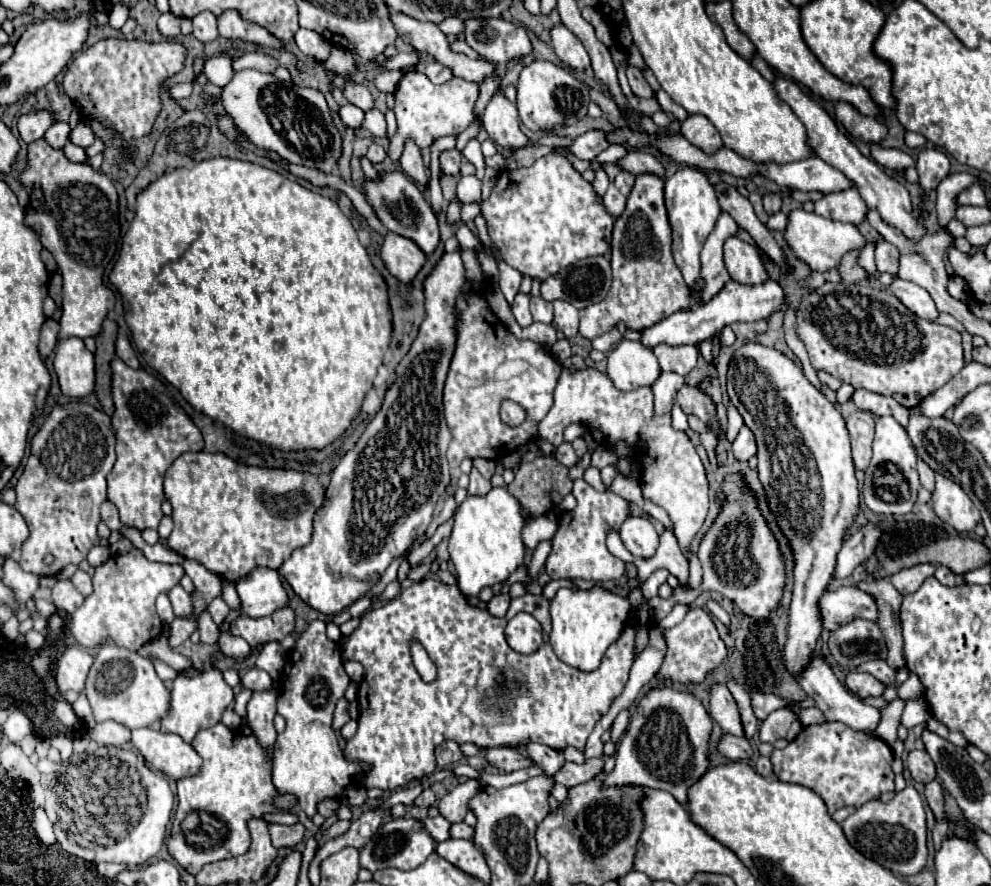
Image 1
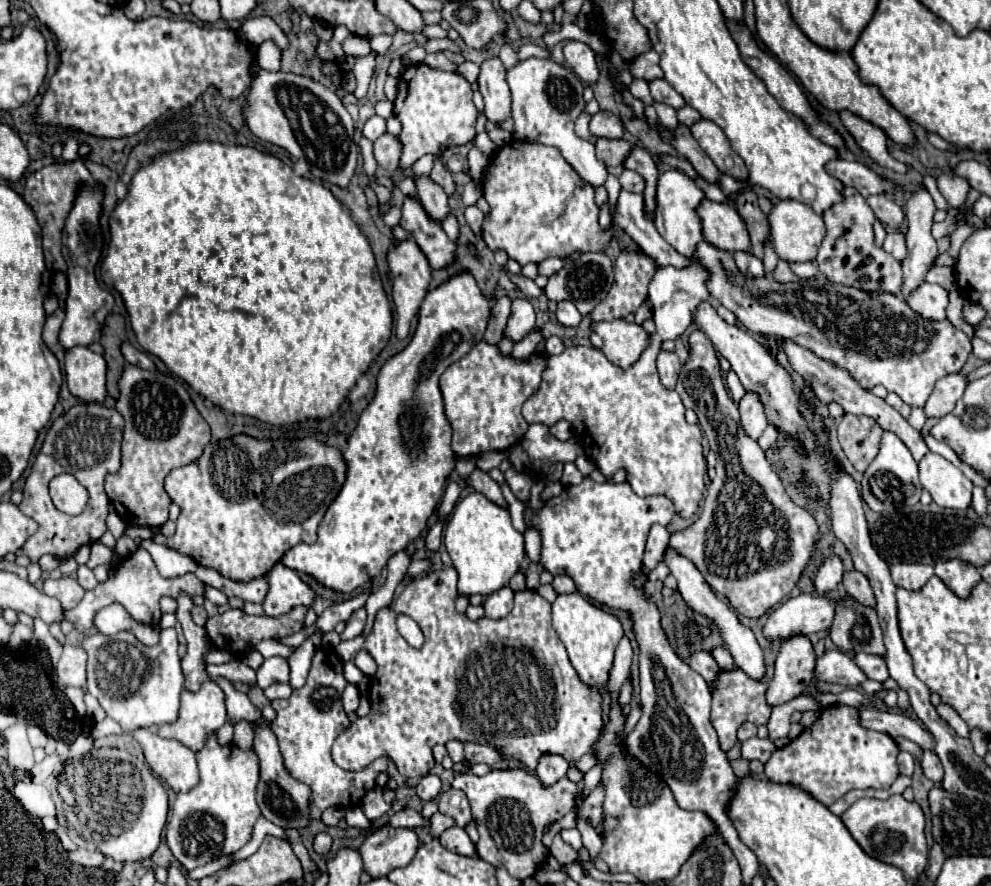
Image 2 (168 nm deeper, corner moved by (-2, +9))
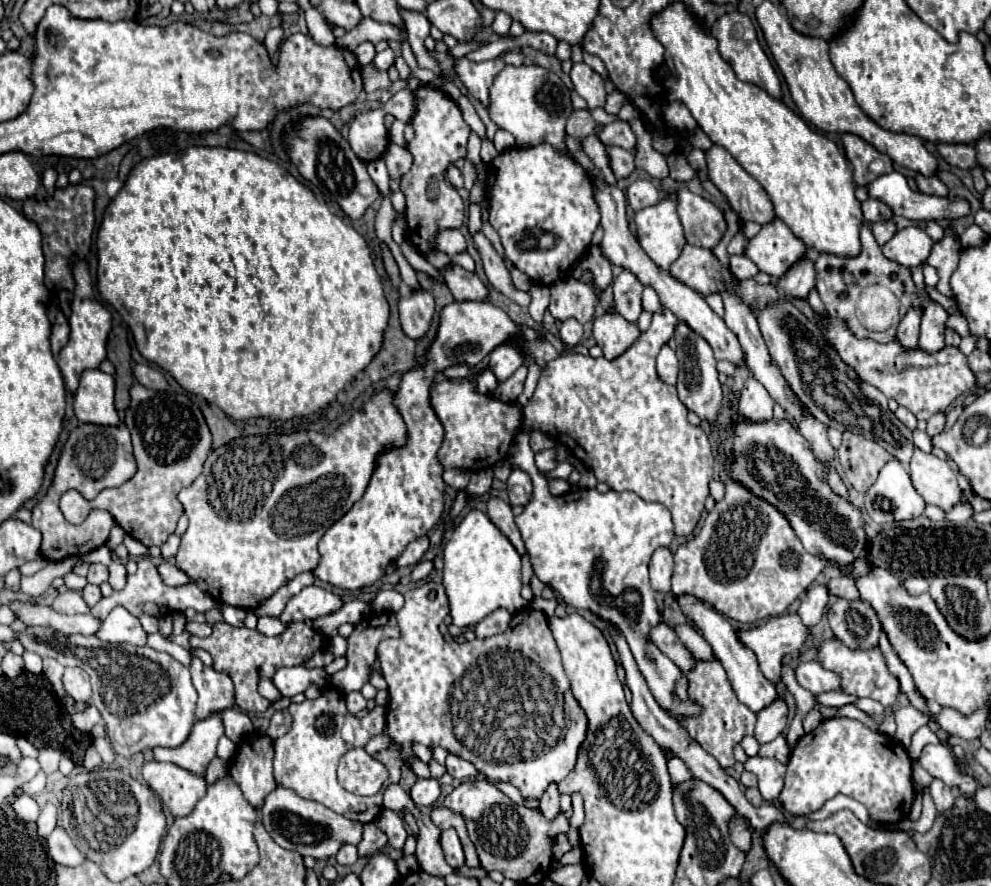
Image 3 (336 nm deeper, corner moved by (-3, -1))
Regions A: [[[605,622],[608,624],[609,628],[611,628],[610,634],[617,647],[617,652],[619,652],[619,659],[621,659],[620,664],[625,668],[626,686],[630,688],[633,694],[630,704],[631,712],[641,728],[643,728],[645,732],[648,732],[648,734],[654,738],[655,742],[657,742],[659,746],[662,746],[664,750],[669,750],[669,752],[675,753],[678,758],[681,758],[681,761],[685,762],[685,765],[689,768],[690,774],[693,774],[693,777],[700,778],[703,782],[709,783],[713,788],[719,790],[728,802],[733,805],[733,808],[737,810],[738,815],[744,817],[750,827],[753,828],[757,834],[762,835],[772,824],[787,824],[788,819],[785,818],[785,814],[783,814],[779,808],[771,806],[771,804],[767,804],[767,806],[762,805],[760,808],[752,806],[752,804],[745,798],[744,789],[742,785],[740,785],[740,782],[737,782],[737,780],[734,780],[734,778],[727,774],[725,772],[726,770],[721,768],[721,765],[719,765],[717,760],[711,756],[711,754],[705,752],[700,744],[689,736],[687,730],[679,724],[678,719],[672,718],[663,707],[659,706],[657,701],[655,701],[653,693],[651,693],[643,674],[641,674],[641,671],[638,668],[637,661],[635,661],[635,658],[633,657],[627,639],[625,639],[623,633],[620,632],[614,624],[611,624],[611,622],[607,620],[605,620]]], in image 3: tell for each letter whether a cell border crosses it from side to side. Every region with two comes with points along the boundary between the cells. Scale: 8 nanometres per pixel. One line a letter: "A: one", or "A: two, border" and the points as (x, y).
A: one

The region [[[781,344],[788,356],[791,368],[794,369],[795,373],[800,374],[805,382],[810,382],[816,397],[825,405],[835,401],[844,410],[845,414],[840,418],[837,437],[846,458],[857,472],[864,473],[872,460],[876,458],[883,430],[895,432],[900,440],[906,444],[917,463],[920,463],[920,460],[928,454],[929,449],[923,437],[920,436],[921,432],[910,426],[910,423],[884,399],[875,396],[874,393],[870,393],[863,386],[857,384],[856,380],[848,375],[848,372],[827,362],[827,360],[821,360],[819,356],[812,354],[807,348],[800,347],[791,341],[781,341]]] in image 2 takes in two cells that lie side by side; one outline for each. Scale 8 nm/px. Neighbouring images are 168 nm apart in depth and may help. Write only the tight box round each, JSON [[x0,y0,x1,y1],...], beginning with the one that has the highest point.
[[781,341,929,463],[837,413,883,473]]

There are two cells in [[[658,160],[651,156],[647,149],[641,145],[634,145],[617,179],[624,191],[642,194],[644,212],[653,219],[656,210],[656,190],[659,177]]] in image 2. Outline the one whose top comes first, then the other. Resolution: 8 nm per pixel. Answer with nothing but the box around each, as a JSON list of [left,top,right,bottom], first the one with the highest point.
[[622,145,659,219],[617,169,644,194]]

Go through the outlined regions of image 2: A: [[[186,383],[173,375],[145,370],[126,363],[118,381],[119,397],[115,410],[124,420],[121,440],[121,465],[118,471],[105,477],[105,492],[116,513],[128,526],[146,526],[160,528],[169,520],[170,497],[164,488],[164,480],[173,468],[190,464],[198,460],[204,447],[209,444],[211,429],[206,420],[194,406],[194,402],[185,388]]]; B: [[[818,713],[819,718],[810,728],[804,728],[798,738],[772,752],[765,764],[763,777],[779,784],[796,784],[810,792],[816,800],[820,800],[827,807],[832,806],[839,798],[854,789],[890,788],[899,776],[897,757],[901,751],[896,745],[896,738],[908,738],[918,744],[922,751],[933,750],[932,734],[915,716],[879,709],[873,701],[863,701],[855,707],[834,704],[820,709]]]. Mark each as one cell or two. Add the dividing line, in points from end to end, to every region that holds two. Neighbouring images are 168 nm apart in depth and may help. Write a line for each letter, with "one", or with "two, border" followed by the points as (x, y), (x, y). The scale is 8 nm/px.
A: one
B: two, border (855, 707), (856, 720), (861, 726), (884, 731), (894, 739)

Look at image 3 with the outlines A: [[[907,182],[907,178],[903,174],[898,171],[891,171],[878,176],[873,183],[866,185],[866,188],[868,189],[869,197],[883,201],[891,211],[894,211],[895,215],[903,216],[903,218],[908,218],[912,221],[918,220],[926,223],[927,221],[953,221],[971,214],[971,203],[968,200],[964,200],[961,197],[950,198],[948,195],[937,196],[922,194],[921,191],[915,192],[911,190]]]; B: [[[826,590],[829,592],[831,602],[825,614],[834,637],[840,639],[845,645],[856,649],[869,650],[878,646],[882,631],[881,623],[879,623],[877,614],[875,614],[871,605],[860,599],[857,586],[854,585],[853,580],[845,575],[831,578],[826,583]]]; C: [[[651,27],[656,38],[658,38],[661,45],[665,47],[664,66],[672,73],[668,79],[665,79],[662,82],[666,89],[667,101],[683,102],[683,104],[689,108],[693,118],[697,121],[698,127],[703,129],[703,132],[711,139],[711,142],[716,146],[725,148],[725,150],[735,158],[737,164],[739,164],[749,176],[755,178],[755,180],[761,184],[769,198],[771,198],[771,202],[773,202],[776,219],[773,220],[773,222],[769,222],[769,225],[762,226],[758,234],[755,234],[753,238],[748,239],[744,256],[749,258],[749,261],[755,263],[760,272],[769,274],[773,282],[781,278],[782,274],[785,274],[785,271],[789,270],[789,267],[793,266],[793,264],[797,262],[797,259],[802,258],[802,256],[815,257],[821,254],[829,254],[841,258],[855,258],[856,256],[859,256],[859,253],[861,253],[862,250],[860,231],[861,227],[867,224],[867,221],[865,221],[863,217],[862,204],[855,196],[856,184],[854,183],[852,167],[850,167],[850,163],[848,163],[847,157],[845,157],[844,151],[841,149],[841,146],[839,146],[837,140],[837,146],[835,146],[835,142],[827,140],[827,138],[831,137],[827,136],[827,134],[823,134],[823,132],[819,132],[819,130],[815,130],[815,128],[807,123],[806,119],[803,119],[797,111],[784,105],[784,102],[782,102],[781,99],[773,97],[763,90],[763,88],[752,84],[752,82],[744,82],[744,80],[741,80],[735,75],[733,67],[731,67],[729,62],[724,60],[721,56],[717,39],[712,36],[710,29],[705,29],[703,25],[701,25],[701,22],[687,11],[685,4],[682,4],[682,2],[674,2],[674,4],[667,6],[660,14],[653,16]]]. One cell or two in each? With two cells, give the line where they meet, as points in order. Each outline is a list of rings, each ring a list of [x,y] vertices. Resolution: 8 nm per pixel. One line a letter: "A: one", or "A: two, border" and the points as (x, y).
A: one
B: two, border (831, 598), (845, 598), (859, 599)
C: two, border (776, 218), (778, 217), (804, 243), (806, 252), (809, 255)

